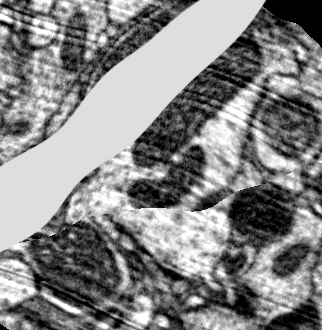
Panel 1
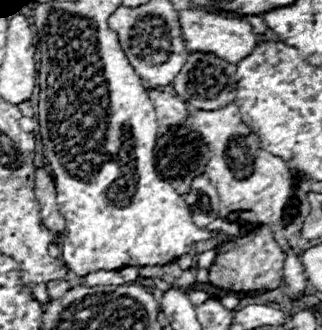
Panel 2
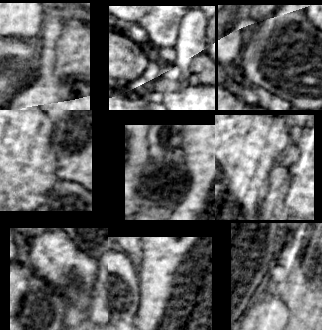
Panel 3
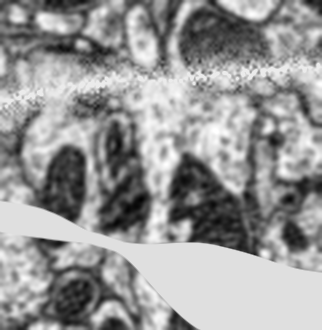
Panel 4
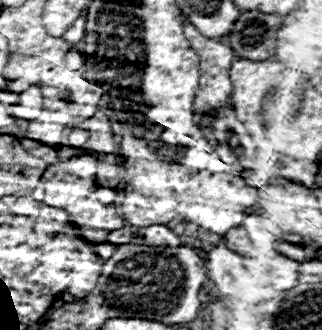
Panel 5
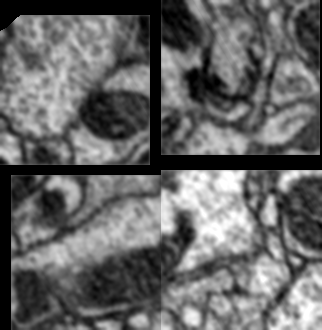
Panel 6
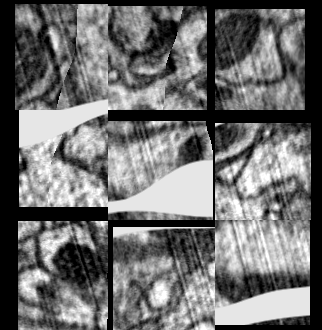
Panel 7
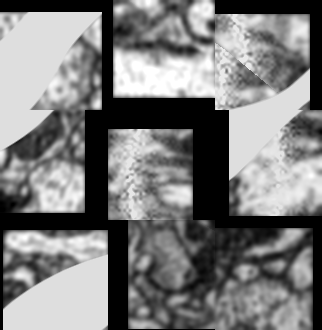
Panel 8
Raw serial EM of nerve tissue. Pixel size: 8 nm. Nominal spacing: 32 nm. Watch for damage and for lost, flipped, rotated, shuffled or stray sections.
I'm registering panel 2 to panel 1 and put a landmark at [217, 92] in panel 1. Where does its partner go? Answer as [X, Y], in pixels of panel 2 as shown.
[93, 73]

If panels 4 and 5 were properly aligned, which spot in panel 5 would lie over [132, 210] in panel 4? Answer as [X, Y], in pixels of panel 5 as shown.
[208, 110]

